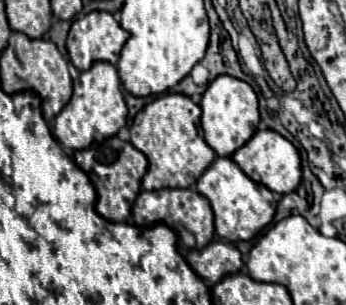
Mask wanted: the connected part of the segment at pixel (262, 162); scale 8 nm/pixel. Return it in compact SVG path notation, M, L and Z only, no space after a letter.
M261 130L255 132L251 136L249 142L245 142L233 156L231 156L239 168L257 184L263 184L265 188L279 192L279 194L289 194L293 192L299 182L301 182L301 160L299 160L299 152L297 148L283 138L281 134L273 132L273 130Z

